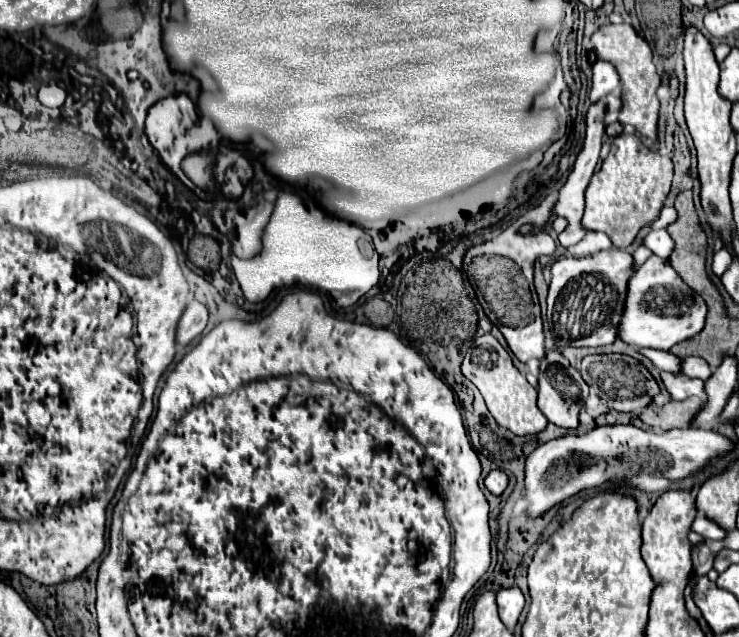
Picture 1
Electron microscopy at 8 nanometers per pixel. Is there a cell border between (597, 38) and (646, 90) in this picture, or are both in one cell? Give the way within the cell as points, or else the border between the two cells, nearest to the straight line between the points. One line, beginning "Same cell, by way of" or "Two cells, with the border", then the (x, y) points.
Same cell, by way of (620, 64)

